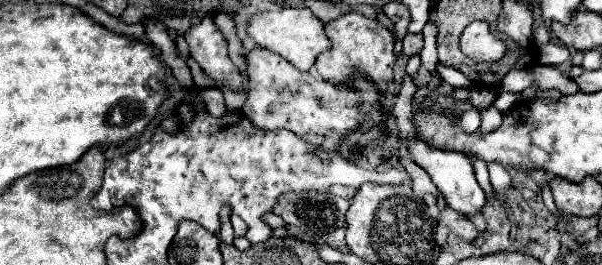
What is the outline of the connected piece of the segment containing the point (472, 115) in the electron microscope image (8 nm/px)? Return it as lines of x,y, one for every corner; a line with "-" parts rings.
469,109
469,111
465,111
465,113
457,119
457,125
459,125
459,129
461,129
463,133
475,133
477,127
479,127
479,121
481,121
479,109

